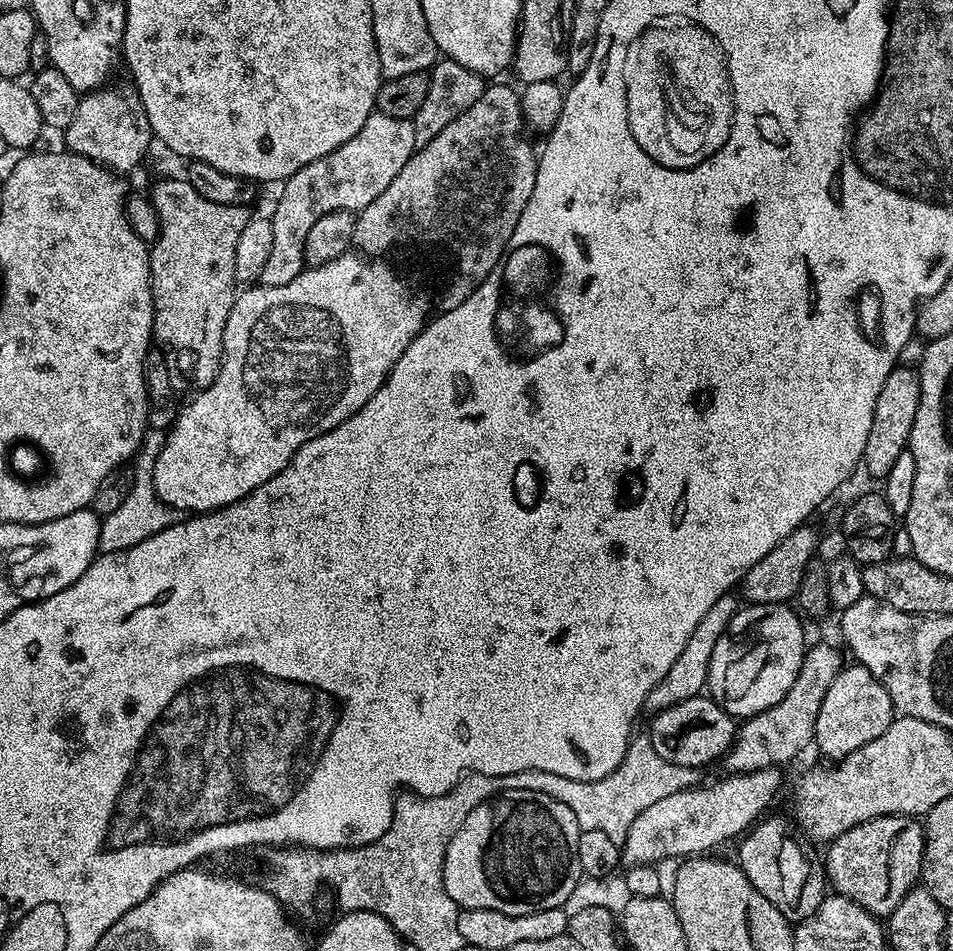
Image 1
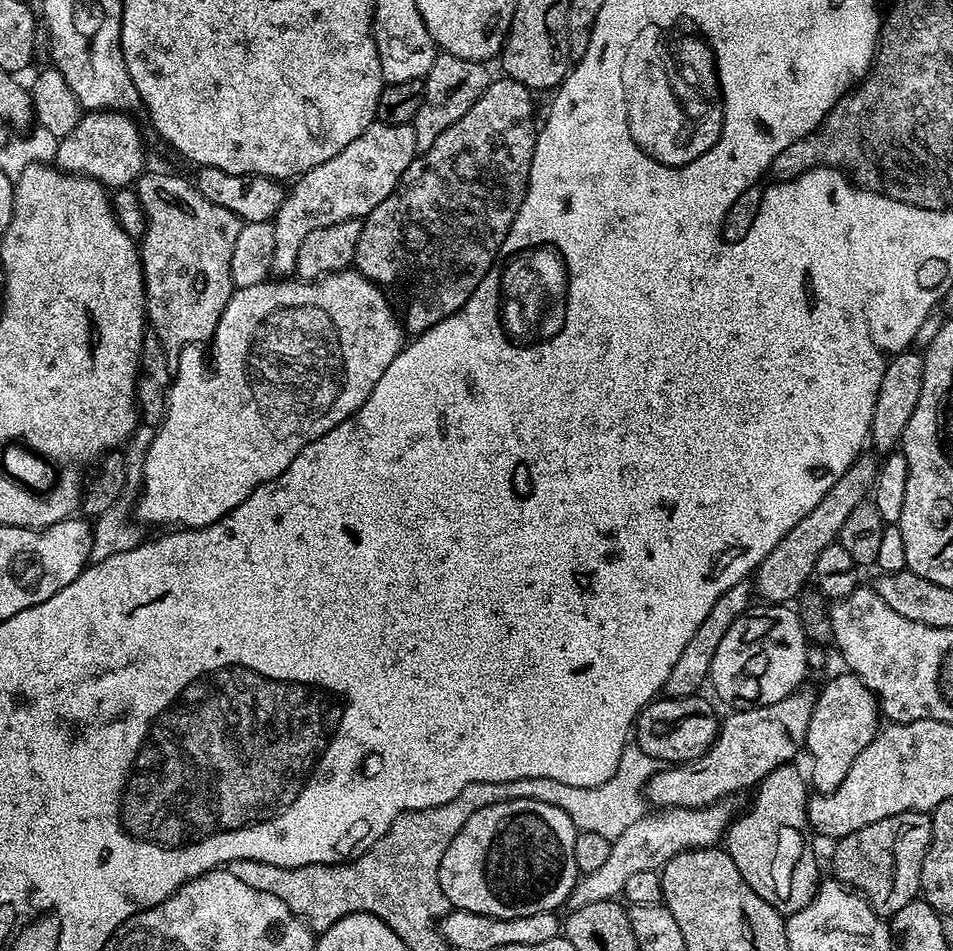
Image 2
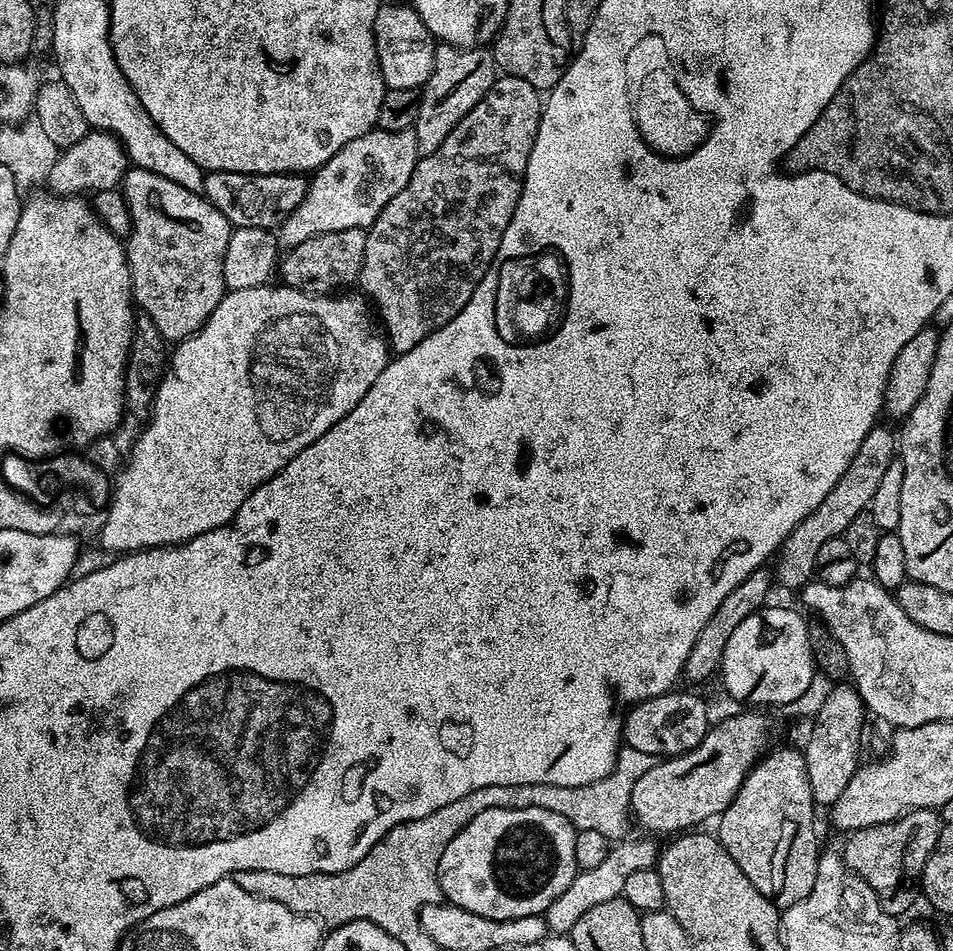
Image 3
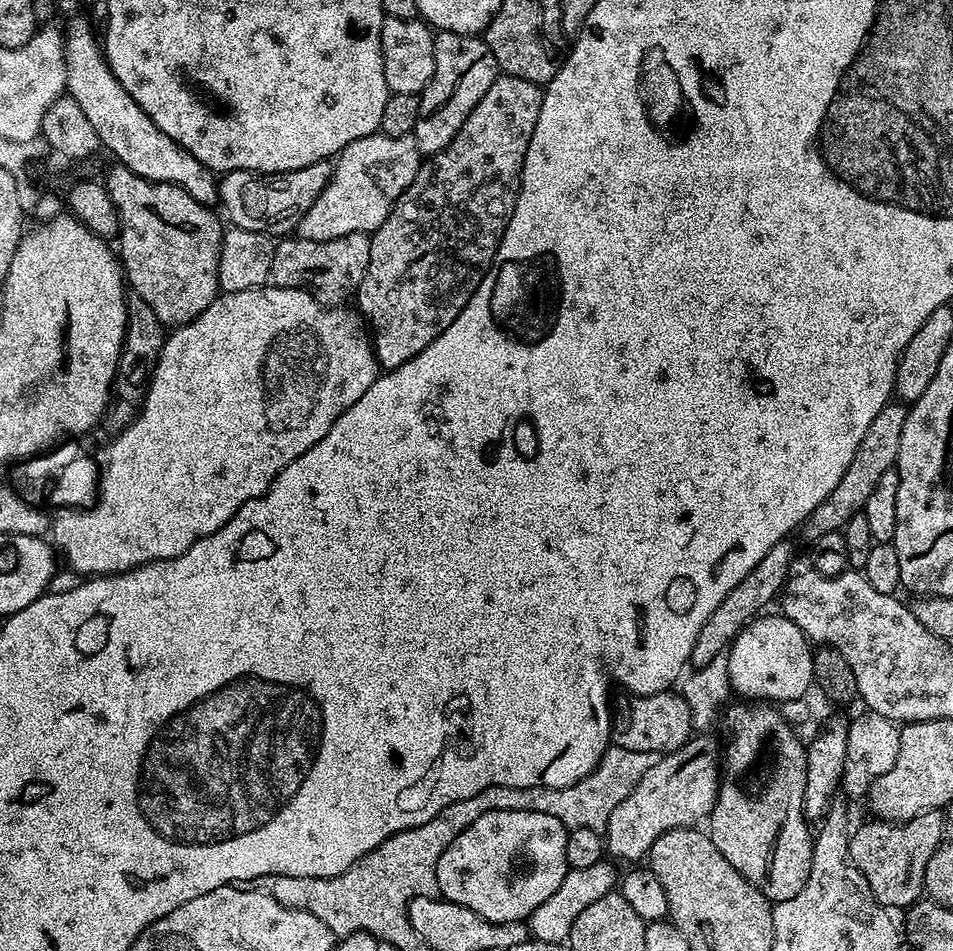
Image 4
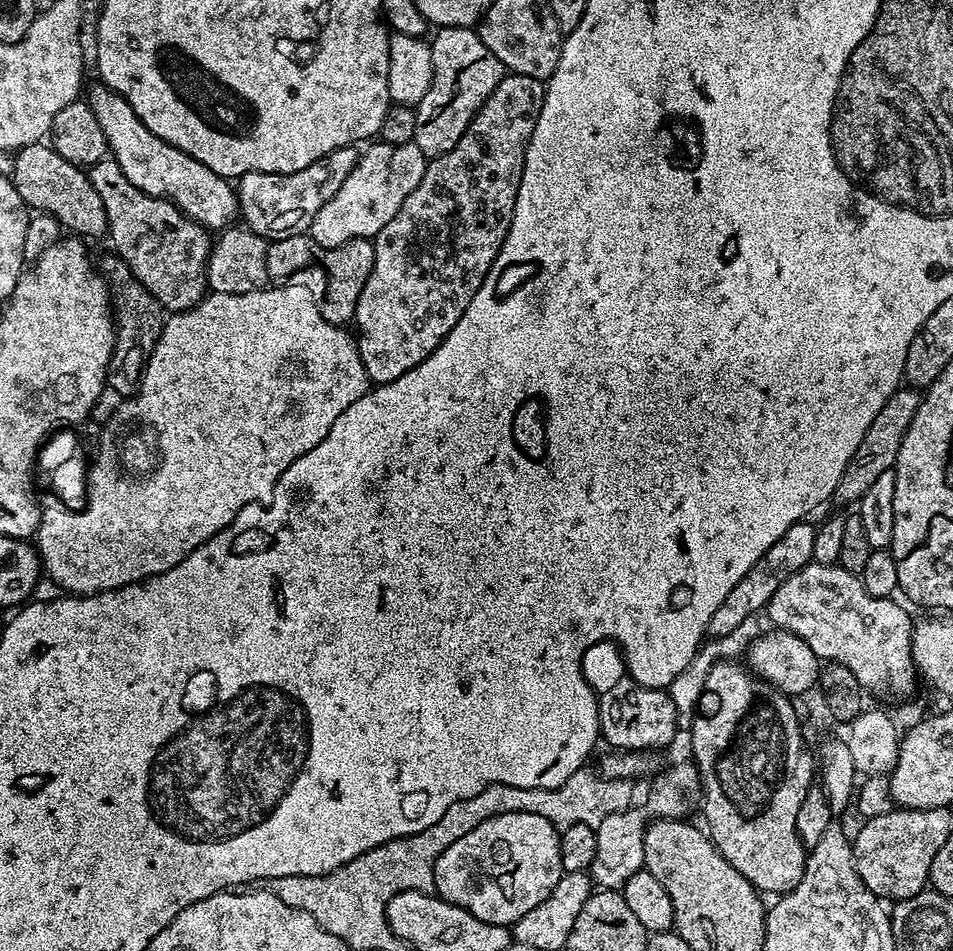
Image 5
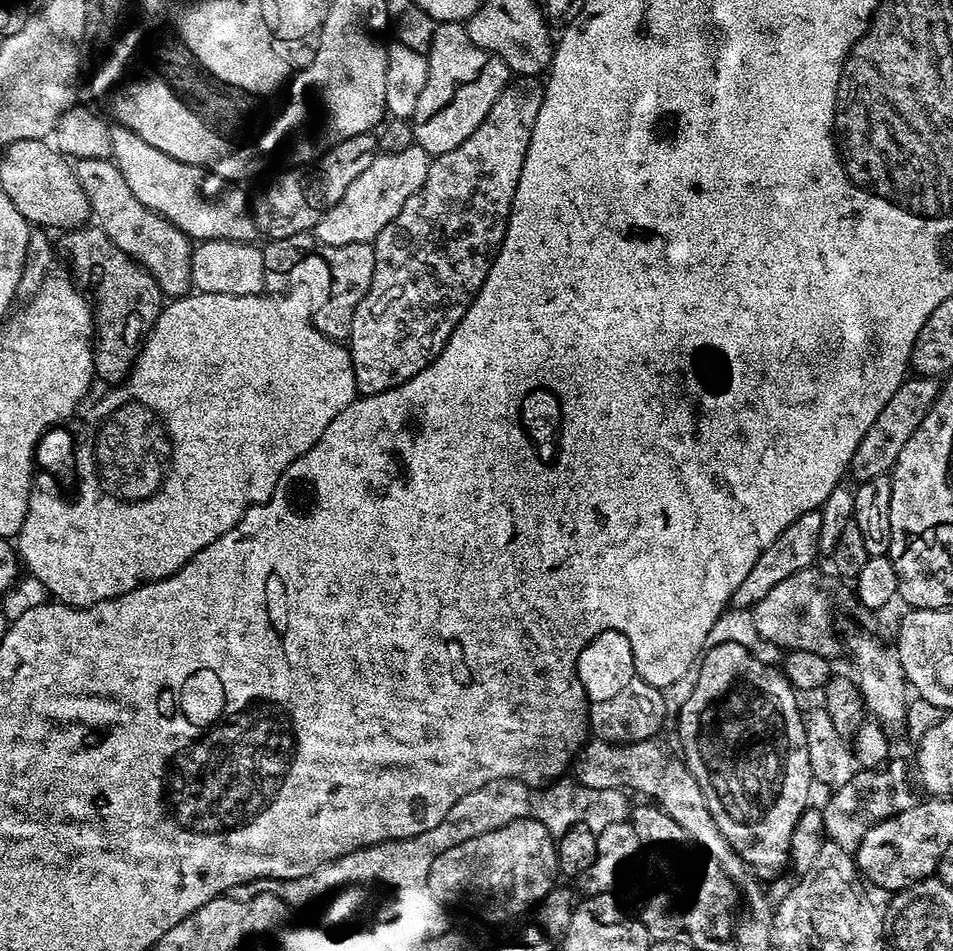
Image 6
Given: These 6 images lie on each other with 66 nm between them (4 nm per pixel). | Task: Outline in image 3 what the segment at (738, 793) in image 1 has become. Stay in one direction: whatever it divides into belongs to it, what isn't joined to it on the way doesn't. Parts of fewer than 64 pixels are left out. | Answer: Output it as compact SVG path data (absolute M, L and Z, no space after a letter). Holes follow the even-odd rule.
M631 838L621 839L612 844L610 854L606 854L605 860L599 866L594 866L594 870L585 872L577 871L576 876L566 886L566 890L554 902L550 902L548 911L543 913L545 922L548 923L548 931L552 934L571 933L574 922L586 914L598 902L610 902L610 898L618 898L624 895L626 878L629 874L634 874L638 870L646 870L653 867L658 860L658 844L656 848L655 839L644 838L648 840L630 840Z

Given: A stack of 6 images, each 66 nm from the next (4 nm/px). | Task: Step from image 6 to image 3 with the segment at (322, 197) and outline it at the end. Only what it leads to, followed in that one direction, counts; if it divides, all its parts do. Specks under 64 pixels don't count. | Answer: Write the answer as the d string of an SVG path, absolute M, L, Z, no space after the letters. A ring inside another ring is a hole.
M208 172L204 178L202 195L226 217L233 228L258 226L279 229L286 218L290 218L300 203L306 198L309 177L290 172Z

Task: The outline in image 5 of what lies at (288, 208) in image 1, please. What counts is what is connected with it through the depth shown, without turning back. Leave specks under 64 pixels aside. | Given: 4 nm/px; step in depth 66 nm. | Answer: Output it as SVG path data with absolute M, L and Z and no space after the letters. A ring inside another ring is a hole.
M376 142L368 147L372 146L373 148L359 153L354 170L350 170L346 182L342 182L342 190L338 190L338 194L334 194L332 200L327 200L322 206L322 210L318 210L318 214L314 214L310 235L318 246L333 248L342 246L351 240L374 238L380 233L382 226L386 226L386 222L390 222L390 218L394 218L394 214L398 214L402 202L406 202L406 198L410 198L414 186L418 186L418 182L422 182L426 157L422 150L418 150L415 142L410 144Z

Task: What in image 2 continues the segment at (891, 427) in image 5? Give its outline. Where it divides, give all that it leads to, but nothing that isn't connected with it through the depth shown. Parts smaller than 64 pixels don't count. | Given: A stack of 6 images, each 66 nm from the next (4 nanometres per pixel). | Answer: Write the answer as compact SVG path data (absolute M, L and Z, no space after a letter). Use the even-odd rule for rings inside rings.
M861 454L852 463L850 470L846 470L846 474L842 474L842 478L838 478L838 482L830 486L826 498L822 498L822 502L818 502L818 506L814 506L814 510L810 510L810 514L806 514L806 518L802 518L802 522L798 522L794 530L790 530L790 534L786 534L786 538L782 538L778 546L774 546L774 550L770 550L768 557L756 569L754 588L761 601L787 605L809 587L816 570L818 554L822 554L826 546L839 541L842 525L846 522L850 510L865 503L876 487L878 460L875 460L875 455L868 455Z

